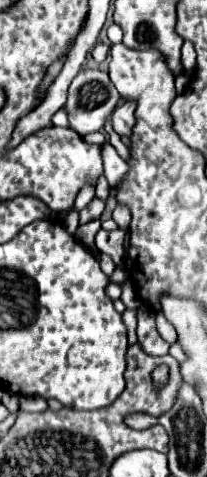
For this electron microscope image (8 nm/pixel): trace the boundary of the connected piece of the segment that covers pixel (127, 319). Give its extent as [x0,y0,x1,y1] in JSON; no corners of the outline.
[122,310,136,346]

